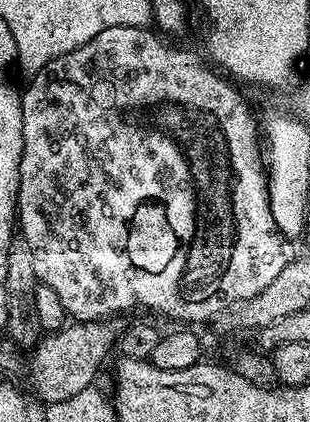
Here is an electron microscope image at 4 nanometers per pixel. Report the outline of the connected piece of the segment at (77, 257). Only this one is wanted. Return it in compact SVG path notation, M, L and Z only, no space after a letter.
M114 27L105 29L105 33L97 33L93 41L78 47L76 51L65 53L57 57L45 69L30 76L27 92L24 90L21 95L21 106L23 108L23 152L21 153L21 165L19 166L19 202L17 204L17 227L21 237L27 243L29 253L33 253L33 273L39 283L49 285L49 289L57 292L61 297L61 305L65 305L68 316L75 321L107 321L111 315L119 315L122 311L135 311L138 307L144 307L147 311L156 311L167 319L180 319L180 324L195 325L191 323L203 323L206 319L218 320L219 316L228 309L245 302L246 299L257 297L257 293L265 290L272 281L281 277L281 269L290 263L293 258L291 247L287 244L288 236L277 229L271 212L271 198L267 192L267 172L265 170L265 159L261 154L261 139L255 136L255 119L251 116L251 107L247 99L238 91L230 78L224 77L214 66L208 65L202 58L198 59L191 51L182 51L179 47L170 47L154 30L147 27Z

